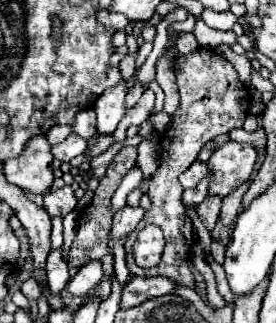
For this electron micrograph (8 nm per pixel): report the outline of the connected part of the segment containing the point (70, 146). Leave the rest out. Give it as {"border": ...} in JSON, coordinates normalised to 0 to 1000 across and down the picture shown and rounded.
{"border":[[[254,412],[225,443],[188,455],[188,480],[217,498],[254,498],[254,492],[297,480],[304,461],[312,461],[312,430],[283,424],[275,412]]]}

